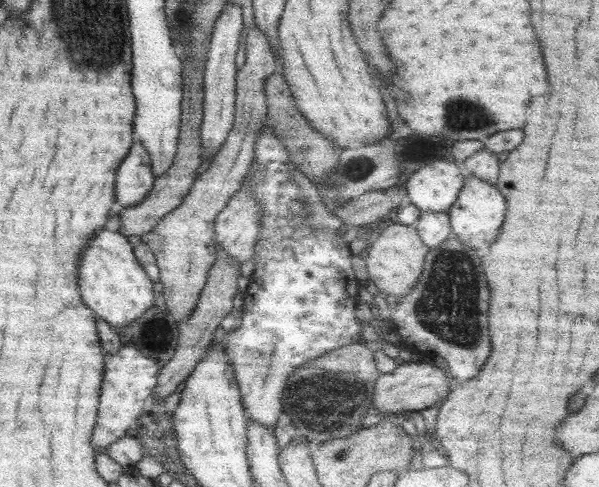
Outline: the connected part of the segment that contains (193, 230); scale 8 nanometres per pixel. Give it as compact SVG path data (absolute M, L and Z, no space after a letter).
M257 26L249 28L245 34L245 64L237 70L235 82L235 122L231 134L227 134L227 142L223 142L219 154L215 154L215 158L209 162L209 168L191 184L181 204L163 216L151 232L141 236L141 244L157 262L167 312L177 322L193 312L199 292L207 282L207 272L217 258L213 244L213 222L217 214L227 206L231 196L241 190L241 180L247 176L247 170L253 164L255 136L267 118L265 82L275 70L277 58L265 40L265 34Z

